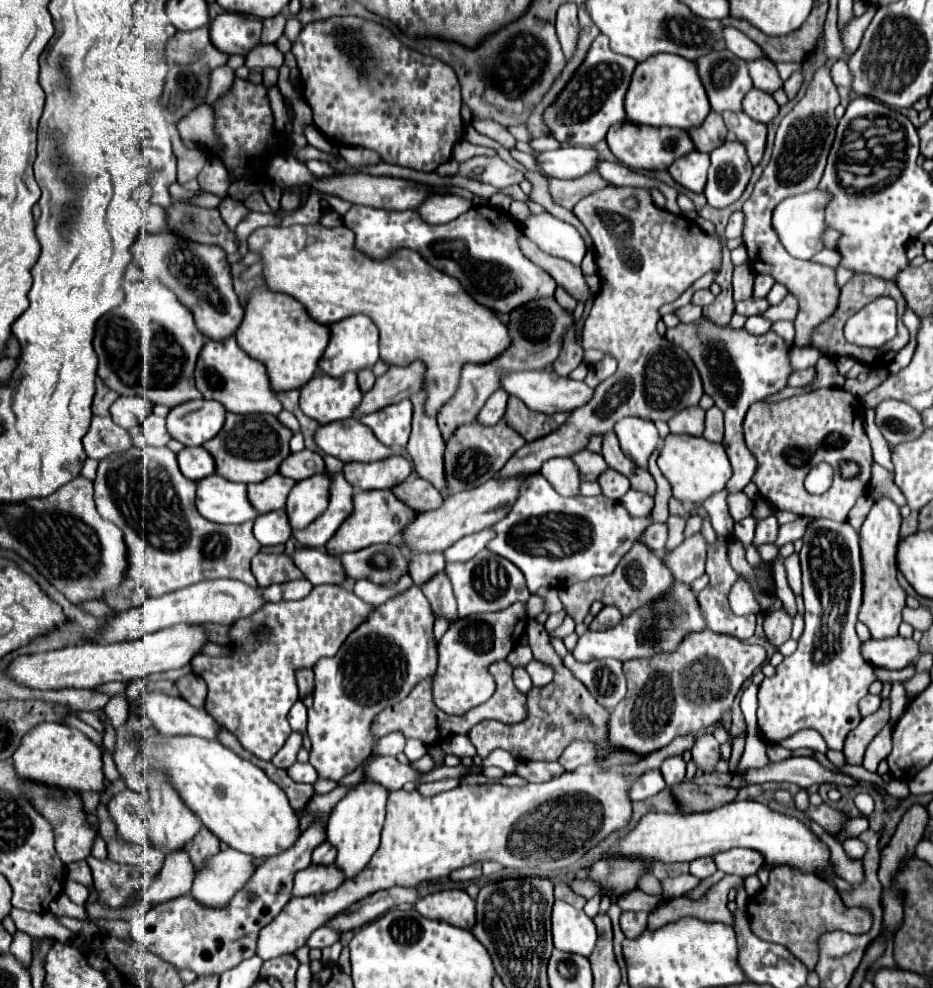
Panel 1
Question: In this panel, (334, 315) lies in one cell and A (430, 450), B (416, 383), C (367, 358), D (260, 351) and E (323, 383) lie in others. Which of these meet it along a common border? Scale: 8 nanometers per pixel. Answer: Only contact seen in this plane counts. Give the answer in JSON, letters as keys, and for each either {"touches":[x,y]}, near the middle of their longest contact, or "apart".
{"A":{"touches":[423,405]},"B":{"touches":[410,364]},"C":{"touches":[370,320]},"D":{"touches":[296,300]},"E":"apart"}

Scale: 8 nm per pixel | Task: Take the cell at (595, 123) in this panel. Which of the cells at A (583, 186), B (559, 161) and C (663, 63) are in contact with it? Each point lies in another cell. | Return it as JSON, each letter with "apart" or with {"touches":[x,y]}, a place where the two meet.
{"A":"apart","B":{"touches":[579,145]},"C":{"touches":[627,90]}}

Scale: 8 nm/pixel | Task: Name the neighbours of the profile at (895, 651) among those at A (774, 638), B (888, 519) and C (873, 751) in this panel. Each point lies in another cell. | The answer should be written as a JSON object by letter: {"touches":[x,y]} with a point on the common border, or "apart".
{"A":"apart","B":{"touches":[884,638]},"C":"apart"}

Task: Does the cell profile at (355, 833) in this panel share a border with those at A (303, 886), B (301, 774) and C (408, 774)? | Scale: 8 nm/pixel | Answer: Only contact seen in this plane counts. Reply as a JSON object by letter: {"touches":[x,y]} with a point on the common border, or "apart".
{"A":{"touches":[340,868]},"B":"apart","C":{"touches":[381,784]}}

